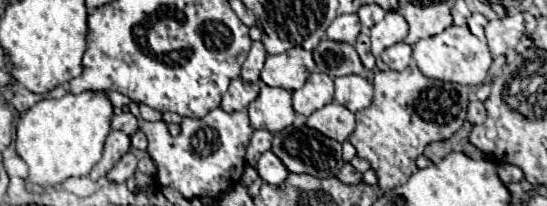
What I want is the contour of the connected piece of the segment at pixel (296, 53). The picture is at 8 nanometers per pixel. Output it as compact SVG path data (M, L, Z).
M292 47L280 55L268 55L260 79L266 85L296 91L314 71L316 63L312 59L312 53L304 51L302 47Z

